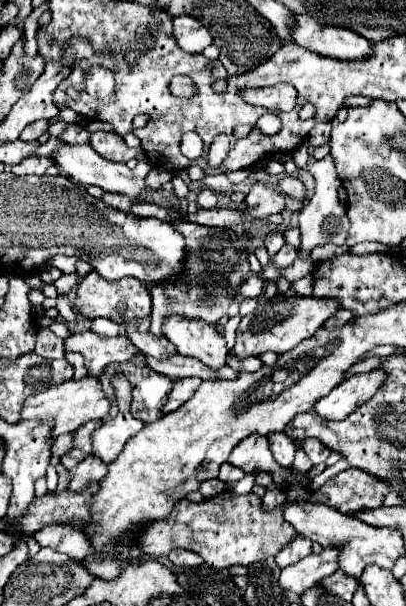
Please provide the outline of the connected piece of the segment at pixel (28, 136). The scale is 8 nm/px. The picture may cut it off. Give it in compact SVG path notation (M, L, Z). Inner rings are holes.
M40 120L40 122L28 124L28 128L24 128L24 132L20 134L20 140L24 140L24 142L34 142L34 140L38 140L38 138L48 130L48 126L50 126L48 120Z

